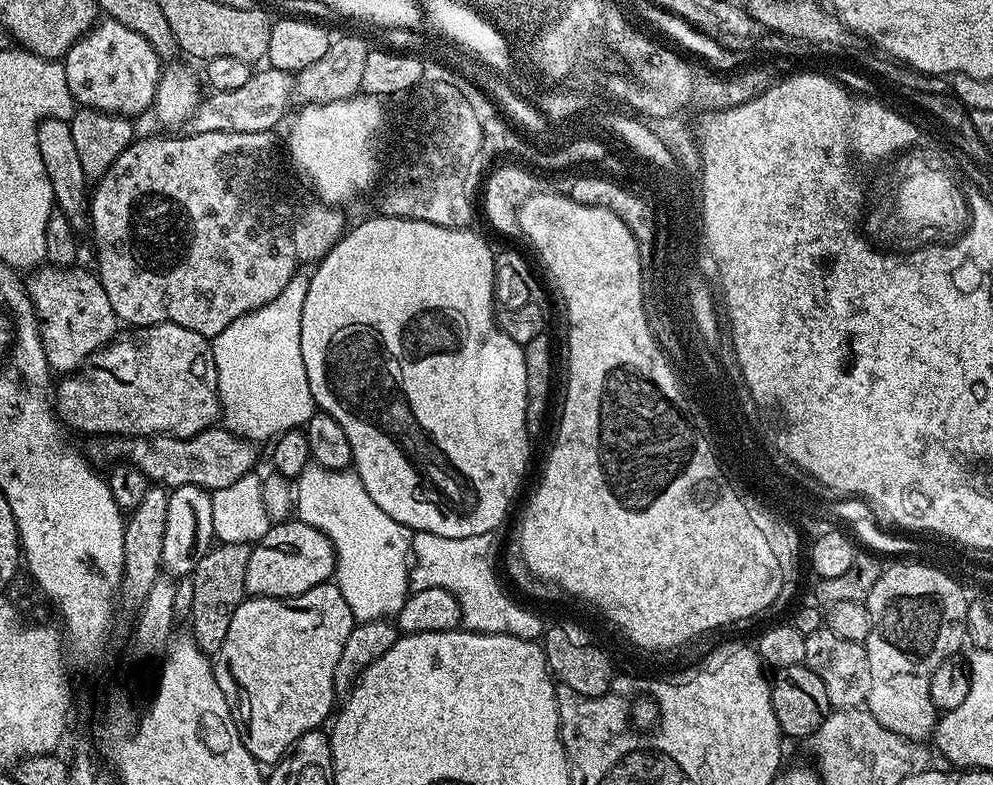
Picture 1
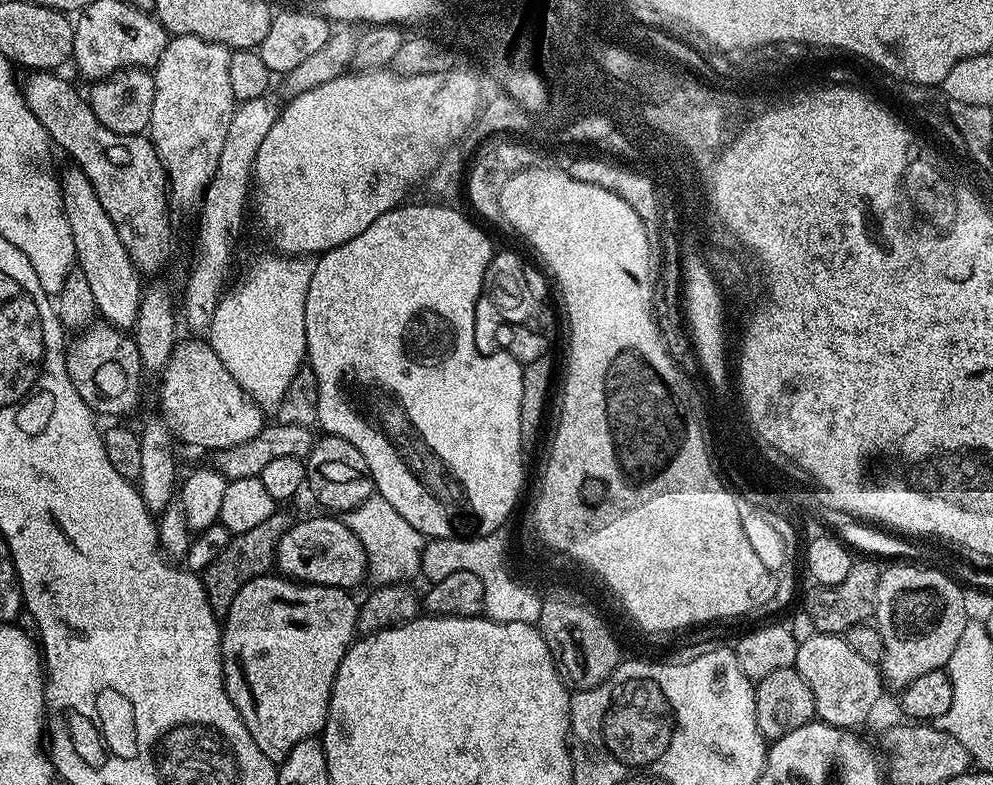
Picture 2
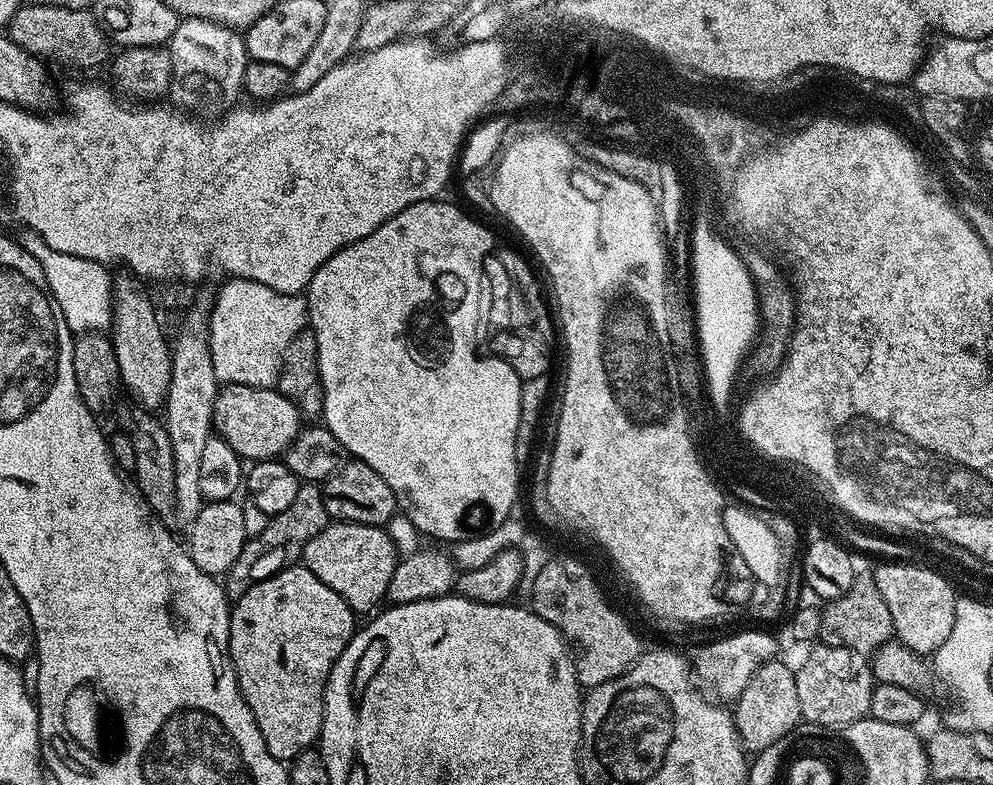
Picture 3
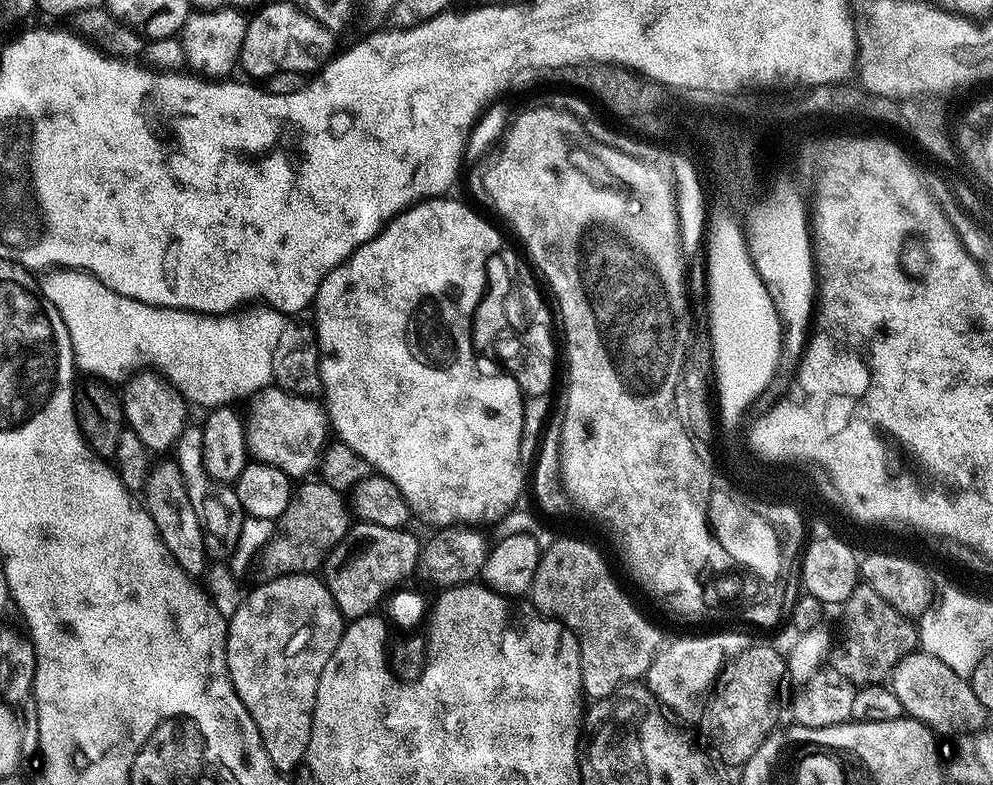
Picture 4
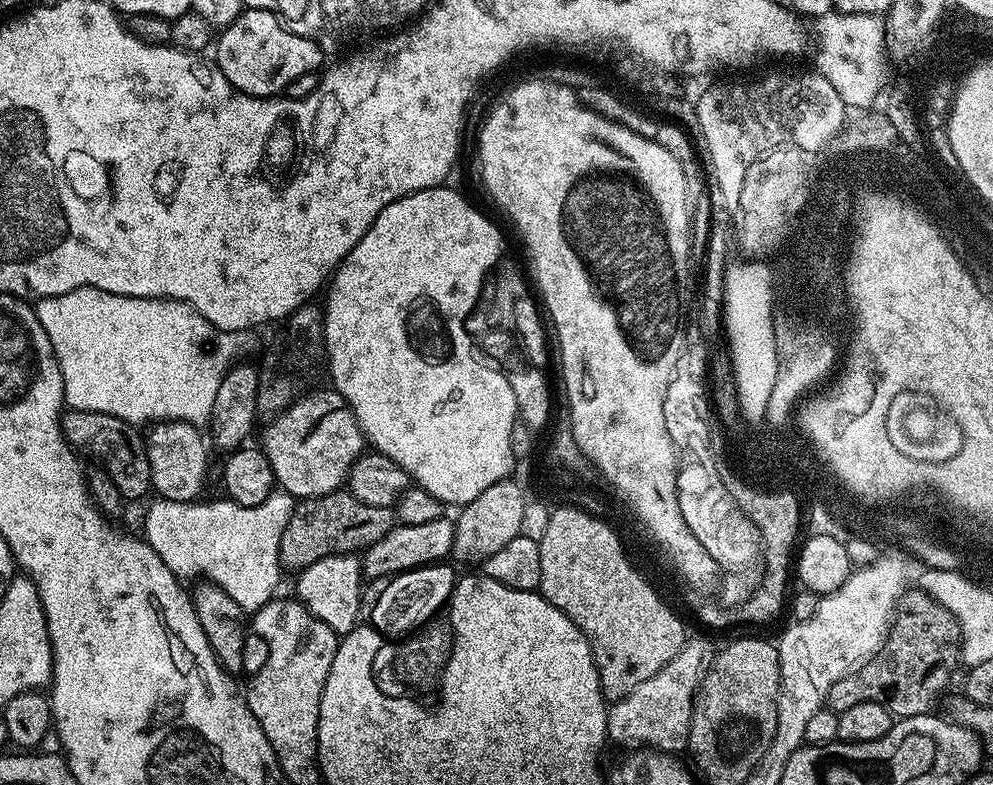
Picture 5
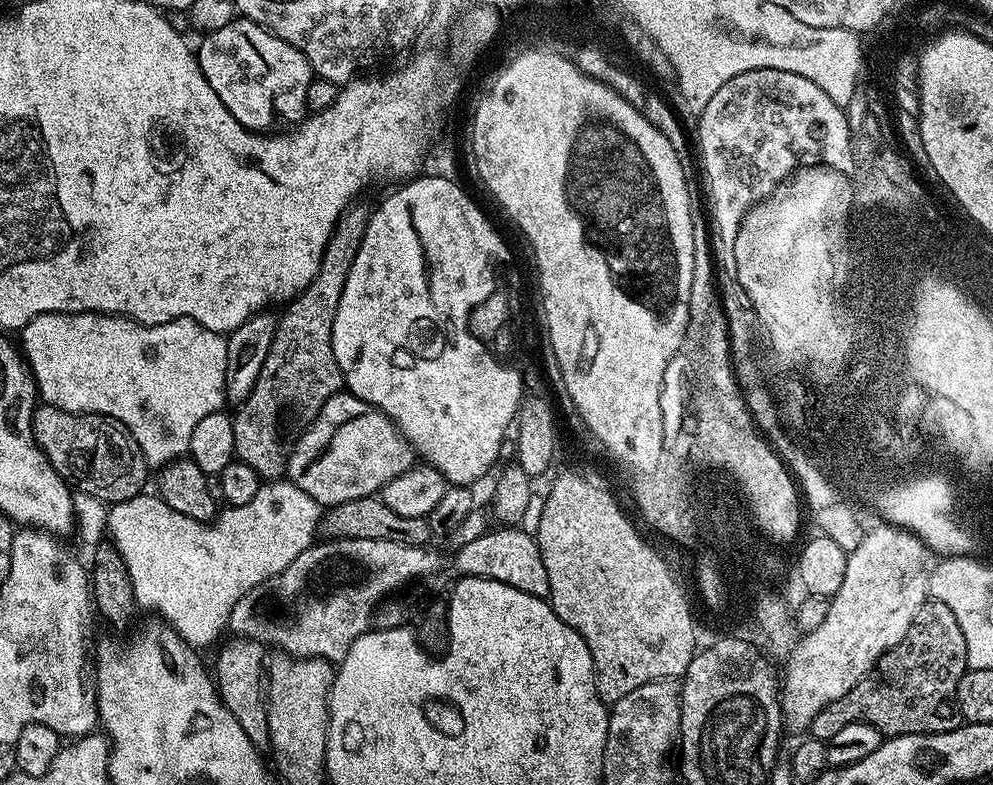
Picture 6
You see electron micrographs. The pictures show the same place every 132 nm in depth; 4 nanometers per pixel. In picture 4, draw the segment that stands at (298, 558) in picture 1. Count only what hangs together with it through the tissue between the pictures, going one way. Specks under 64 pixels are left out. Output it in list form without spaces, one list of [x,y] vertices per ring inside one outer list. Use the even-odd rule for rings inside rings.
[[[367,522],[349,527],[344,541],[328,556],[322,569],[322,579],[336,599],[340,613],[349,621],[370,616],[382,601],[415,570],[422,560],[422,540],[407,527],[387,528]]]

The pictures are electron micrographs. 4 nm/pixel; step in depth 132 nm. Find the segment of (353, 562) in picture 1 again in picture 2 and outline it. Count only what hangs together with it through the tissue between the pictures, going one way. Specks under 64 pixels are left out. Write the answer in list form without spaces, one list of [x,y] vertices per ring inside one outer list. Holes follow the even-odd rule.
[[[373,494],[370,498],[363,500],[356,508],[347,513],[346,523],[348,529],[358,538],[362,544],[362,550],[368,559],[367,575],[372,576],[372,584],[399,584],[411,581],[412,575],[420,572],[420,554],[424,550],[426,538],[386,498],[379,494]]]

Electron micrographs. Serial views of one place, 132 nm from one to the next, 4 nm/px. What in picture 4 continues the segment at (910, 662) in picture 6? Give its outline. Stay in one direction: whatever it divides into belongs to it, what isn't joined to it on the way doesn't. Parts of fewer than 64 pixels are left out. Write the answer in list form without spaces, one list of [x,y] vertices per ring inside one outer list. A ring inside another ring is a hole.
[[[858,586],[852,591],[852,597],[846,601],[847,608],[848,641],[844,648],[848,651],[848,665],[842,669],[842,675],[853,686],[884,684],[891,677],[894,666],[917,651],[917,625],[867,586]]]

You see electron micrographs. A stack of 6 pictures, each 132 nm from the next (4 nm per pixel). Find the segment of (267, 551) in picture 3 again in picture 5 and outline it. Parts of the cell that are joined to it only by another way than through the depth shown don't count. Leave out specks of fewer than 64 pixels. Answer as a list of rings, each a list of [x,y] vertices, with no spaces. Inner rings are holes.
[[[347,490],[310,496],[295,505],[286,524],[282,533],[280,563],[285,569],[299,570],[327,556],[341,556],[347,552],[356,554],[386,538],[397,524],[398,517],[391,507],[364,505]]]

